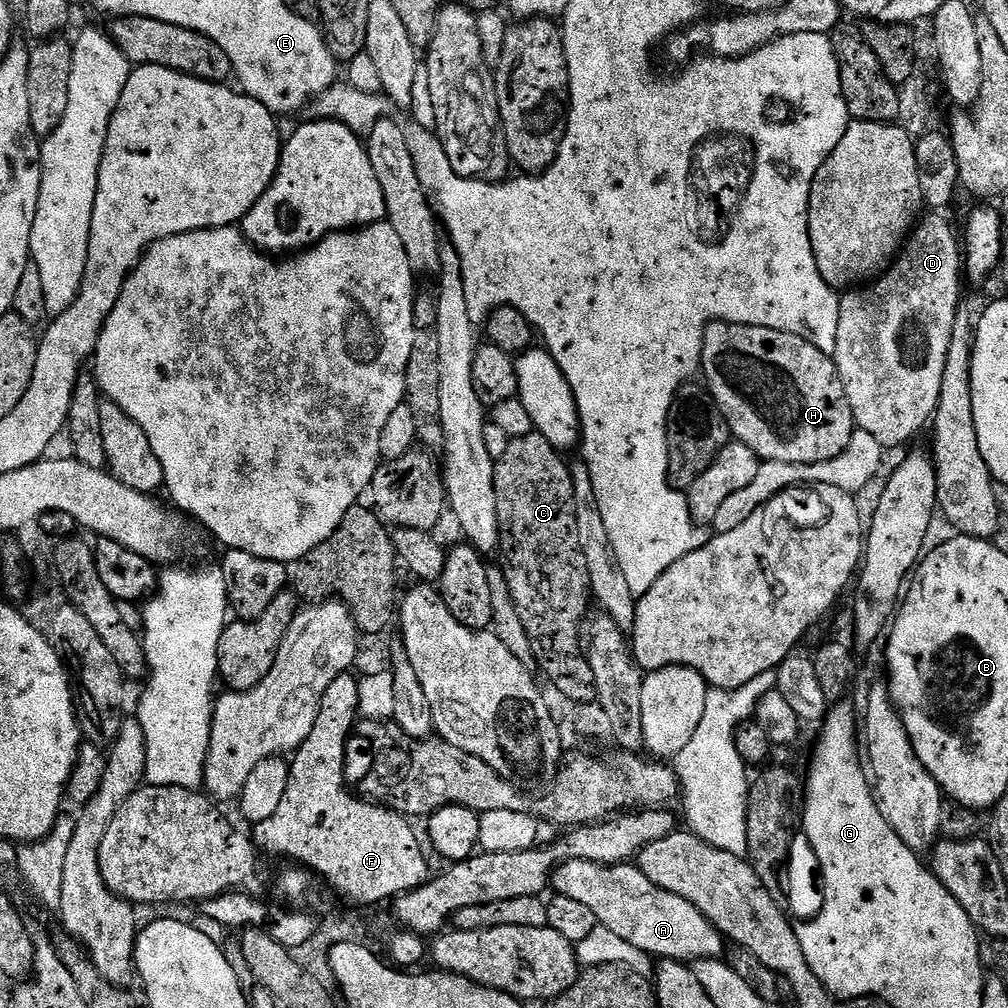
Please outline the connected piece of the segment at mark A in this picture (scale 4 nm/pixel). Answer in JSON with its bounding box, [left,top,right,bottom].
[550,860,726,962]

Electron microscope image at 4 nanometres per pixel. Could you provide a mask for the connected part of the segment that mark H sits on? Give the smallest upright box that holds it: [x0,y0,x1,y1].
[702,320,858,464]

